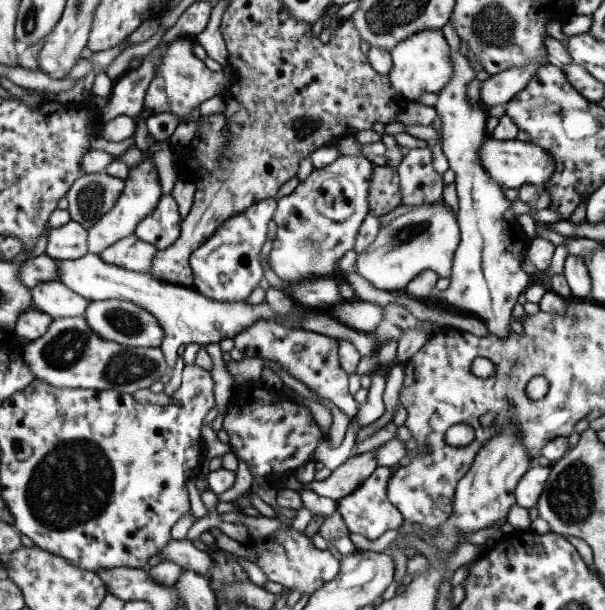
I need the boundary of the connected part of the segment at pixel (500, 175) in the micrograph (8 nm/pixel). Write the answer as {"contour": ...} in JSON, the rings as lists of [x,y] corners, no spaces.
{"contour":[[[487,137],[479,148],[479,160],[491,180],[497,182],[503,189],[519,188],[527,184],[541,187],[553,175],[553,158],[545,150],[529,141],[516,139],[497,141]]]}

